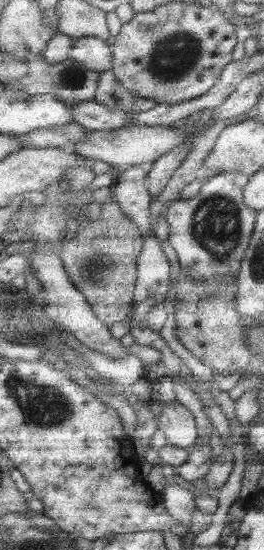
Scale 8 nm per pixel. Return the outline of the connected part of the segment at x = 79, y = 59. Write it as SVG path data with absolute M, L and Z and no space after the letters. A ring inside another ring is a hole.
M81 37L73 39L69 59L88 70L101 73L111 71L112 47L102 38Z

